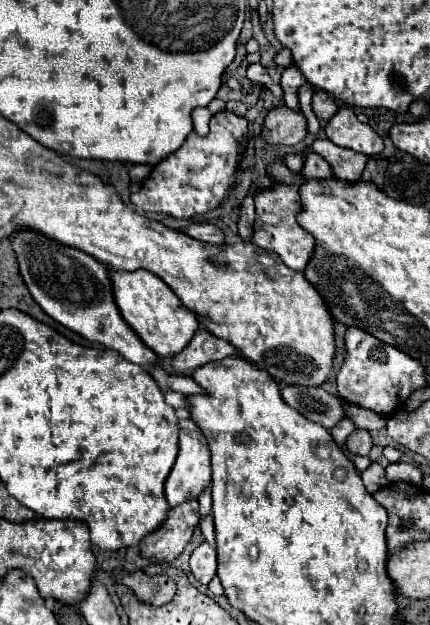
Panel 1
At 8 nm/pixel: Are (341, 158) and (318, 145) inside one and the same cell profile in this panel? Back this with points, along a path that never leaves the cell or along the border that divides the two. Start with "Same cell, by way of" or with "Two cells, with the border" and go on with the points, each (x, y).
Same cell, by way of (332, 149)

